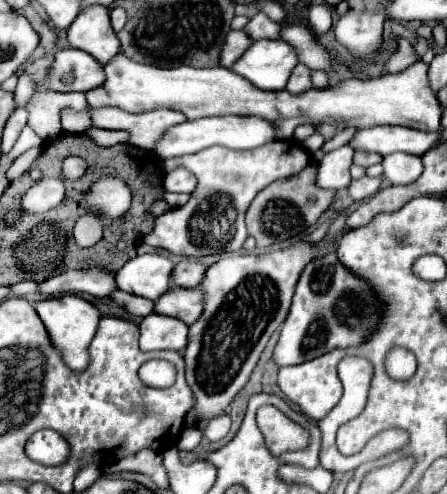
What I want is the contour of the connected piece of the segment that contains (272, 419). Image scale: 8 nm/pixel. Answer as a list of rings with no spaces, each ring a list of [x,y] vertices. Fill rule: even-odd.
[[[272,405],[262,407],[258,415],[258,427],[262,429],[266,446],[273,455],[306,449],[310,443],[310,433]]]

